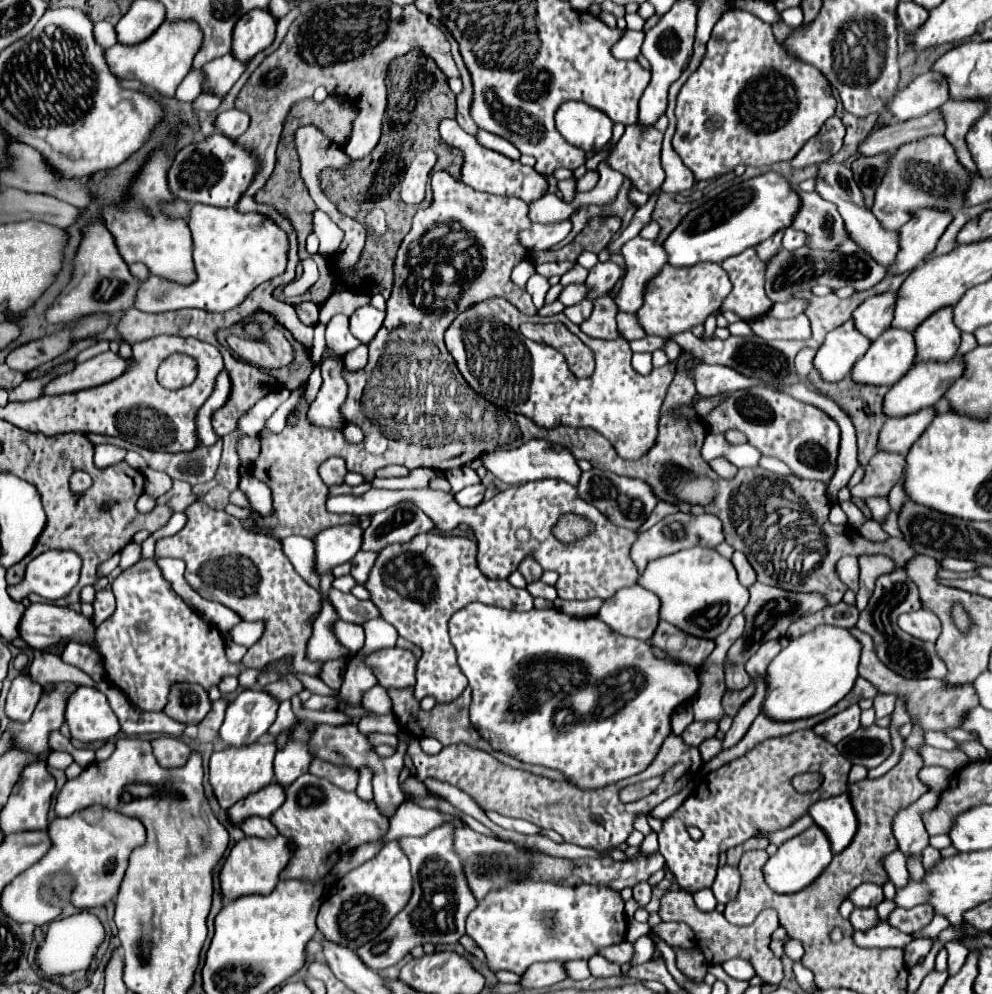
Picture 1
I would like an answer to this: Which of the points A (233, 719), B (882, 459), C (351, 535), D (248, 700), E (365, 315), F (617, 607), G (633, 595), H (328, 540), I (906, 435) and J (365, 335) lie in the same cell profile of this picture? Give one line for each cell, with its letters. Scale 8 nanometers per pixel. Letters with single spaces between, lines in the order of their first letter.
A D
B
C H
E J
F G
I

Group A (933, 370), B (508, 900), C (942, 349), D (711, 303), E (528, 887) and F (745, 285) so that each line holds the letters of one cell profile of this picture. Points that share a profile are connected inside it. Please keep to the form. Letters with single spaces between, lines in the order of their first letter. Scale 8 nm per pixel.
A
B E
C
D
F

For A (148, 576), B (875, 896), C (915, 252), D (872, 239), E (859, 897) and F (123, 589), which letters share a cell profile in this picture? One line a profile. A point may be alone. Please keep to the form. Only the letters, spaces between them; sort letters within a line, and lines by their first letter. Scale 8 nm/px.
A F
B E
C
D

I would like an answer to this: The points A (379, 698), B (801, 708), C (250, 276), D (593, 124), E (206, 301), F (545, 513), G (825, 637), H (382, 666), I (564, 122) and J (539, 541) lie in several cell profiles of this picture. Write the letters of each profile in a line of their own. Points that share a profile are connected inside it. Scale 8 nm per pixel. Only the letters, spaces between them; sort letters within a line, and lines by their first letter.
A
B G
C E
D I
F J
H

